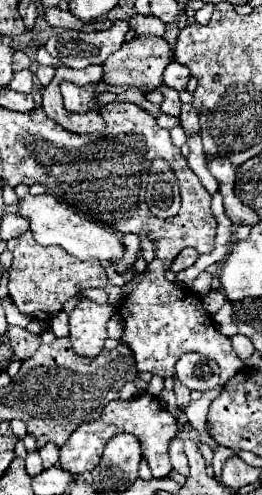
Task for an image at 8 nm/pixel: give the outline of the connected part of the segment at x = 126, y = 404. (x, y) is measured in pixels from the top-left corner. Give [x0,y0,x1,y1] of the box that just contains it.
[59,393,175,479]

